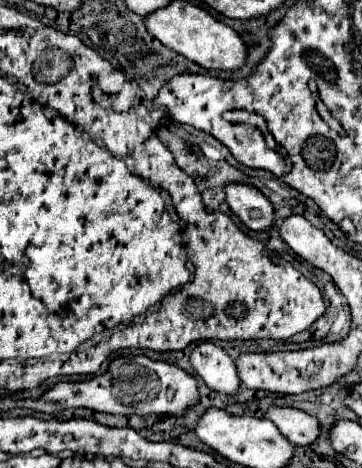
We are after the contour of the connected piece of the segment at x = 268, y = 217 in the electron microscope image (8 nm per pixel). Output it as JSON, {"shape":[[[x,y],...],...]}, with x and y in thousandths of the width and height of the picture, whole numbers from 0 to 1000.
{"shape":[[[638,391],[622,400],[627,434],[638,451],[699,494],[738,494],[760,472],[760,447],[749,429],[693,395]]]}

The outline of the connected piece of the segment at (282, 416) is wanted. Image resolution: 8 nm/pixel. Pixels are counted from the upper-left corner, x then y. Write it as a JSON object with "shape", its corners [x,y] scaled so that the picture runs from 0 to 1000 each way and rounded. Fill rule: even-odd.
{"shape":[[[749,870],[732,882],[732,891],[743,891],[743,900],[754,900],[771,912],[771,921],[815,951],[870,947],[876,934],[887,929],[881,895],[831,874]]]}

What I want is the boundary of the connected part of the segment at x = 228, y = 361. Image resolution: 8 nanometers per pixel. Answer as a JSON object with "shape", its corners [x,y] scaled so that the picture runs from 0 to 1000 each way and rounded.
{"shape":[[[566,729],[544,737],[528,754],[528,780],[544,793],[544,806],[555,806],[588,835],[627,844],[655,844],[666,835],[649,767],[594,733]]]}

